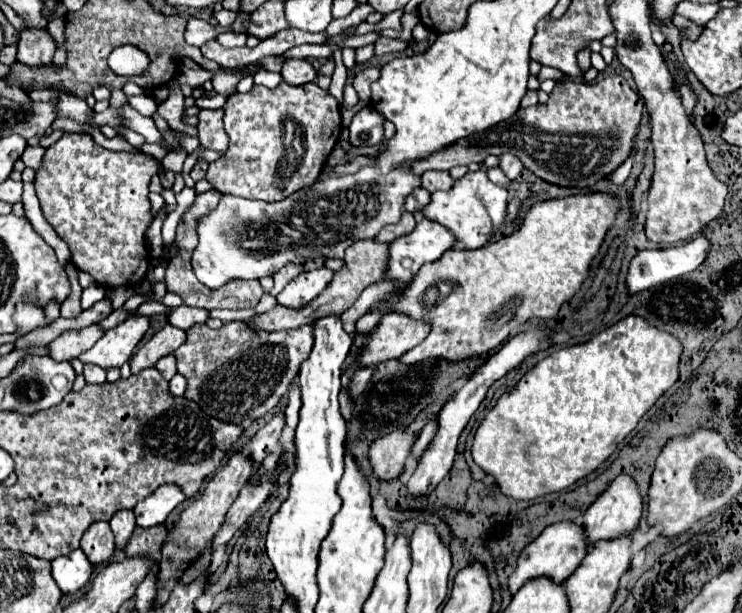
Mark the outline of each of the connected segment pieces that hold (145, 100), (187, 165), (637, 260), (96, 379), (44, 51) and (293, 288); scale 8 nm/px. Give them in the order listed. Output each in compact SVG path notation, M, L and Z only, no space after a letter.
M145 95L129 97L128 103L141 115L146 117L152 117L157 110L155 101L151 97Z
M200 145L199 148L195 152L188 154L186 159L185 159L185 163L183 165L181 175L185 181L185 185L189 186L189 188L195 187L195 182L193 182L193 179L190 178L189 172L191 171L192 167L194 166L194 164L197 161L200 153L203 150L204 150L204 148Z
M697 236L691 242L685 242L681 246L669 246L669 248L657 248L657 250L641 250L637 252L631 262L629 262L629 272L625 278L625 286L627 286L627 294L637 294L641 290L647 290L651 286L659 286L667 280L679 278L683 274L693 272L707 256L707 246L709 242L703 236Z
M87 364L85 370L83 370L83 376L89 384L99 384L99 382L105 382L105 370L101 366L93 366L93 364Z
M33 28L21 32L19 50L17 50L19 62L25 62L27 66L43 66L51 64L53 54L55 54L55 40L49 34L49 30Z
M317 268L311 272L301 272L299 276L295 276L277 296L277 302L289 308L299 308L305 306L307 302L311 302L333 278L333 270L329 268Z

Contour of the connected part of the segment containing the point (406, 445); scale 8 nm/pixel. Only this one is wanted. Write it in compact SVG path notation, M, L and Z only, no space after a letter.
M405 426L377 438L369 448L369 460L375 474L381 480L397 478L405 468L405 460L411 454L415 440L417 432L409 432Z

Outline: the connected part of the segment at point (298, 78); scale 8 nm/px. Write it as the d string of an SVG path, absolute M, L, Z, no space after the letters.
M291 58L291 60L283 62L281 76L283 76L285 82L289 82L293 86L299 86L299 84L305 84L305 82L313 82L317 78L317 72L307 60Z

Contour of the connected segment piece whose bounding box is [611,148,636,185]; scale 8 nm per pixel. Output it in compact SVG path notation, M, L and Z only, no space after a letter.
M633 148L629 157L616 169L613 173L611 180L617 185L623 185L631 173L634 163L636 149Z

